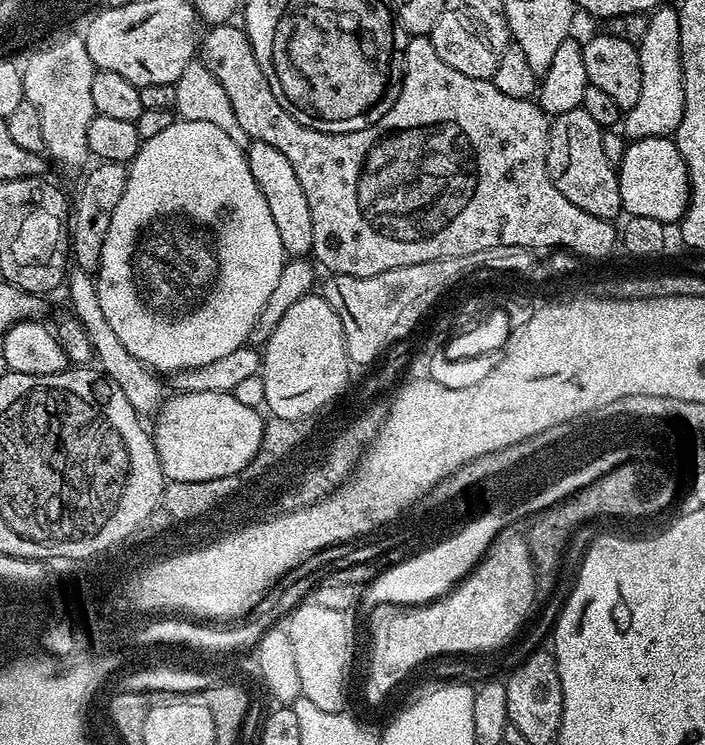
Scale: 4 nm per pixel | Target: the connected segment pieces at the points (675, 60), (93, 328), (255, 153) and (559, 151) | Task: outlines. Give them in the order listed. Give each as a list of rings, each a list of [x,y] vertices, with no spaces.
[[[662,4],[649,13],[646,32],[642,42],[637,45],[639,50],[639,65],[642,71],[642,89],[638,94],[638,102],[627,109],[622,120],[622,134],[629,141],[641,140],[642,137],[671,137],[681,124],[685,112],[684,75],[681,66],[681,24],[680,13],[672,5]]]
[[[73,267],[66,277],[67,288],[68,300],[72,303],[71,315],[76,317],[82,330],[86,330],[86,338],[90,338],[92,355],[99,371],[116,383],[118,390],[122,390],[122,394],[126,394],[130,406],[134,406],[134,410],[141,417],[148,418],[159,412],[160,405],[166,399],[164,384],[160,381],[163,379],[138,358],[134,358],[134,354],[130,354],[130,350],[126,350],[126,346],[122,346],[122,342],[118,342],[114,330],[110,330],[110,324],[106,322],[106,316],[102,314],[102,308],[98,306],[98,294],[93,273],[83,272],[80,268]]]
[[[251,141],[246,149],[246,155],[250,174],[254,174],[254,182],[258,182],[262,198],[266,198],[270,218],[274,218],[274,227],[282,238],[285,253],[292,258],[307,257],[314,242],[314,221],[310,218],[310,205],[306,202],[306,193],[302,191],[294,166],[290,166],[286,154],[282,154],[278,146],[270,146],[266,142]]]
[[[582,107],[574,110],[566,110],[566,114],[558,114],[551,121],[548,129],[548,177],[554,182],[554,186],[565,196],[570,198],[570,202],[574,202],[574,206],[578,206],[578,210],[586,210],[586,214],[594,214],[603,220],[615,221],[616,215],[621,215],[620,206],[620,178],[617,169],[610,166],[610,162],[606,162],[606,150],[602,150],[602,138],[604,132],[598,126],[598,122],[594,122],[594,118],[590,118],[590,114],[586,114],[586,110]]]

